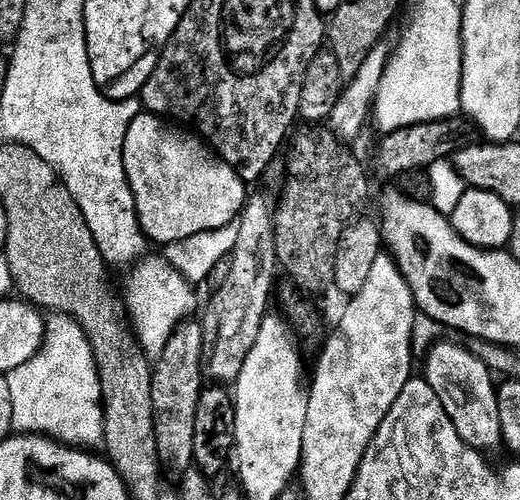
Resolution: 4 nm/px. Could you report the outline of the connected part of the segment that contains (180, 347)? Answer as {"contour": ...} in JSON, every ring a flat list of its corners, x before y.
{"contour":[[185,321,176,328,166,349,154,363,155,439,161,466,182,477,195,464,194,433,198,417,198,401,206,386,206,336,196,321]]}

